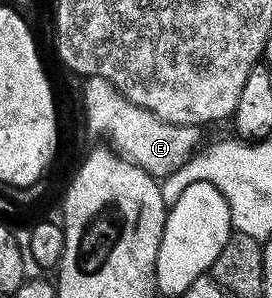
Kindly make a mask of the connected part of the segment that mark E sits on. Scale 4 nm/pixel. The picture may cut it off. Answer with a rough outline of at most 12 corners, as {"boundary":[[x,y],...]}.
{"boundary":[[100,76],[84,118],[156,179],[196,152],[200,130],[173,125]]}

